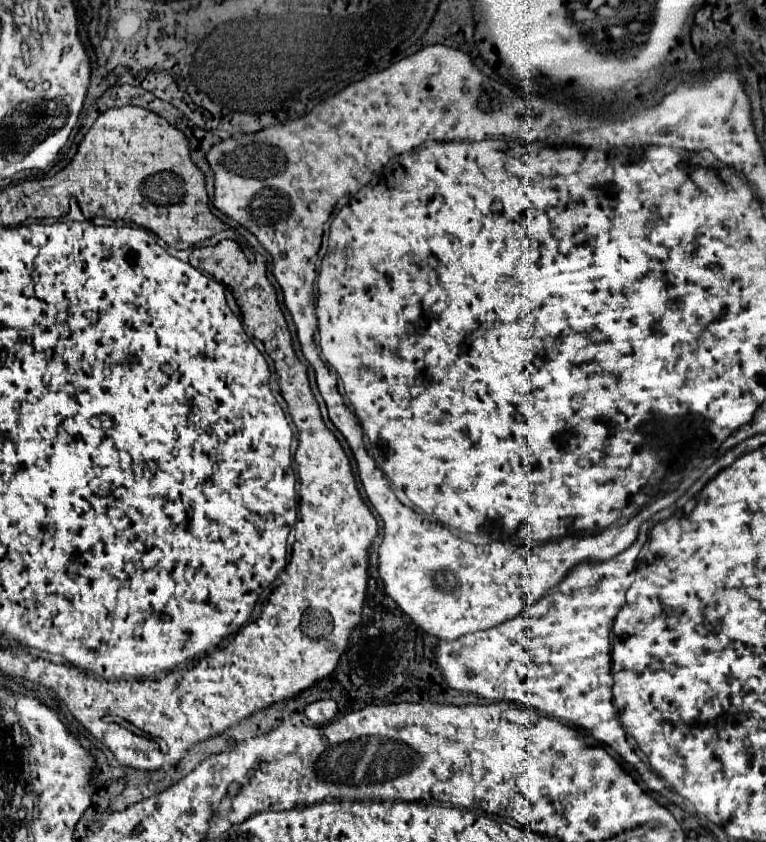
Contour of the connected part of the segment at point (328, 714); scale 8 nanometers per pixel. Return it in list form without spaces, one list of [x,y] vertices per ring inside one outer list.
[[[317,700],[317,702],[305,706],[307,718],[309,718],[313,724],[317,724],[317,726],[331,722],[333,716],[335,716],[335,712],[337,712],[337,704],[335,704],[333,700]]]

